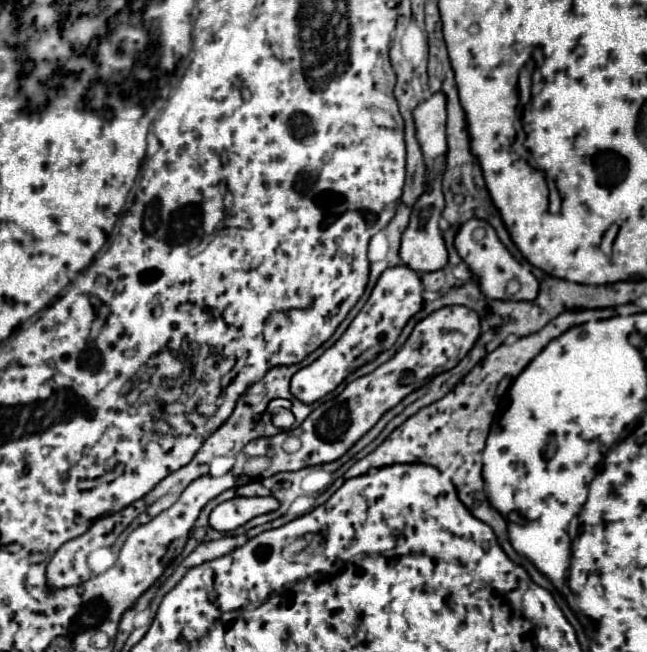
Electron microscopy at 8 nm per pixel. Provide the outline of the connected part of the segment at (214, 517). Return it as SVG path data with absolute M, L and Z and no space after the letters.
M267 496L265 498L233 498L213 508L209 516L209 524L211 528L219 532L229 532L229 530L235 530L237 526L243 526L251 518L277 510L277 508L279 508L279 502Z

